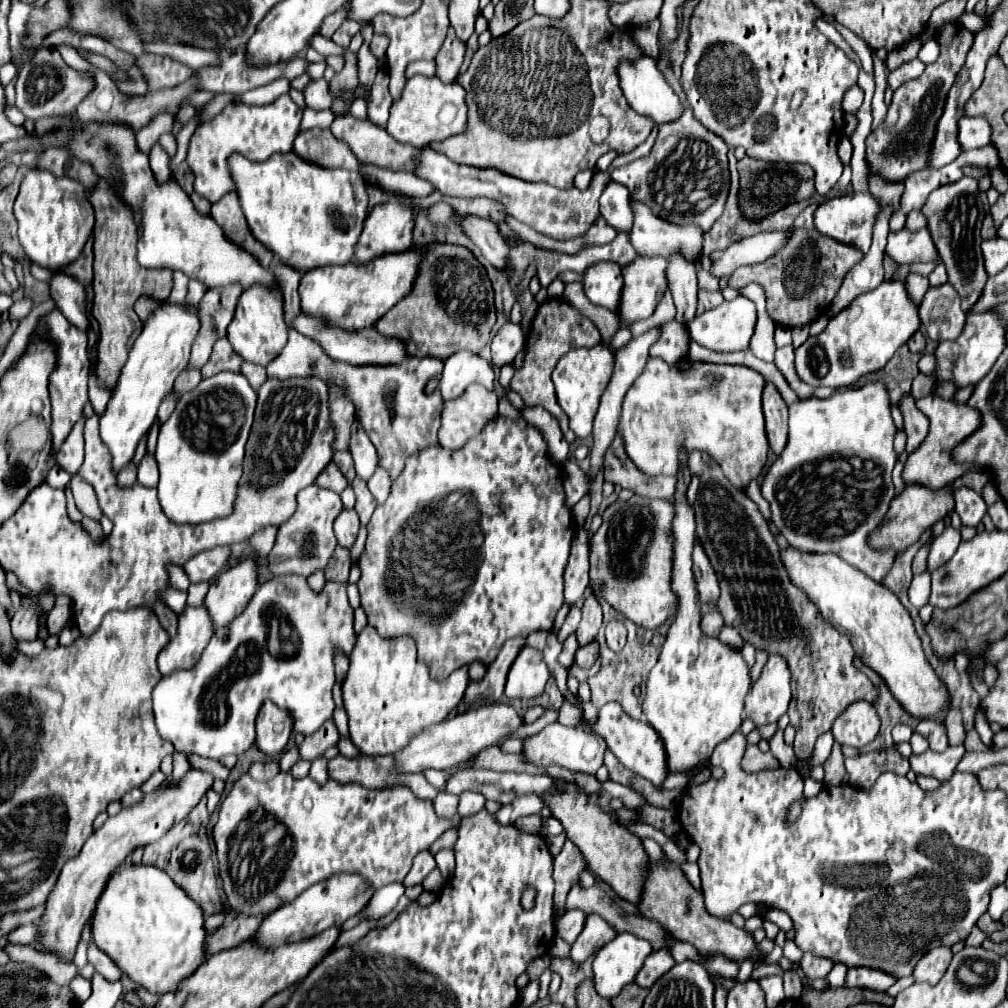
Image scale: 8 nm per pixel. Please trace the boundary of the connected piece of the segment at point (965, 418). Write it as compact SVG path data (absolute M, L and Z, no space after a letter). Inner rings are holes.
M940 396L920 398L920 400L916 400L916 408L922 414L928 414L930 434L926 436L926 442L922 442L922 446L916 450L916 454L910 454L906 460L906 466L904 466L906 484L922 484L922 486L928 486L930 490L938 490L944 486L952 486L956 482L956 478L960 478L968 472L980 470L976 464L960 464L960 462L952 460L952 450L980 428L980 424L982 424L980 410L976 410L968 404L958 404L954 400L944 400Z

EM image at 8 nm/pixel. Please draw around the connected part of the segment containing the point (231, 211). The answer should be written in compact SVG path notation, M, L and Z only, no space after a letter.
M226 194L226 198L222 198L222 202L216 202L212 206L212 218L216 220L218 226L222 226L224 234L232 242L240 244L250 254L254 254L264 268L270 268L270 262L272 262L274 254L266 246L262 246L262 242L258 242L252 236L252 232L250 232L250 228L246 224L244 212L240 208L238 194Z

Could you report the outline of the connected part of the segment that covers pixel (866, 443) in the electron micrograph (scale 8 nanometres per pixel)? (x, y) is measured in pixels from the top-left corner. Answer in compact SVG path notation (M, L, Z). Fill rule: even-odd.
M866 382L864 386L860 388L854 388L854 390L836 390L830 398L824 398L824 400L816 400L816 398L810 398L810 400L800 400L800 402L794 402L788 406L790 410L790 436L788 436L788 444L784 448L784 452L778 456L778 460L772 464L772 468L768 470L768 474L764 476L764 482L762 482L762 496L770 502L770 508L772 508L772 522L774 526L780 530L780 534L788 540L788 544L800 552L808 552L808 554L826 554L826 552L832 552L832 554L838 554L842 560L850 562L854 568L858 568L860 572L864 572L868 578L872 578L874 582L882 582L882 578L888 574L888 570L892 568L894 564L894 558L896 558L896 552L894 550L878 550L874 552L874 548L868 544L868 534L874 532L878 528L878 524L882 522L882 518L886 516L888 512L888 506L890 506L890 500L894 498L894 484L892 484L892 468L896 464L896 452L892 448L894 444L894 436L896 436L896 426L894 426L894 420L890 416L890 396L888 396L888 388L882 384L882 382ZM806 464L816 464L814 472L812 474L804 474L802 468Z

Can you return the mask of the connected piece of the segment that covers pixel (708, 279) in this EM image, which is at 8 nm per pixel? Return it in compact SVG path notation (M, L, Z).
M702 256L696 258L694 264L697 271L698 285L700 289L708 291L721 291L719 287L719 280L714 278L708 271L704 271L701 265Z

